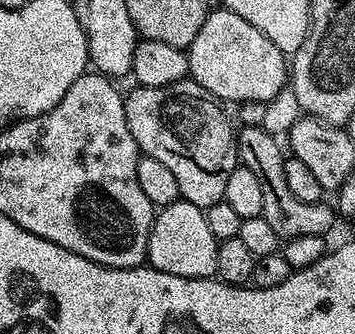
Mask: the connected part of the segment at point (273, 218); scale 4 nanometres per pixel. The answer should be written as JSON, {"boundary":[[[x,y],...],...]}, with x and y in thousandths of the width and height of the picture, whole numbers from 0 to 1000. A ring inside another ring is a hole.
{"boundary":[[[682,380],[665,398],[668,461],[676,488],[718,521],[721,539],[741,578],[741,629],[732,647],[772,683],[775,701],[789,707],[794,722],[820,713],[842,713],[854,701],[887,701],[915,707],[938,683],[938,647],[944,635],[924,608],[868,611],[842,605],[831,581],[820,581],[820,566],[808,557],[808,533],[797,533],[797,497],[806,470],[792,467],[792,443],[783,410],[766,407],[761,395],[744,389],[715,389],[710,380]]]}

